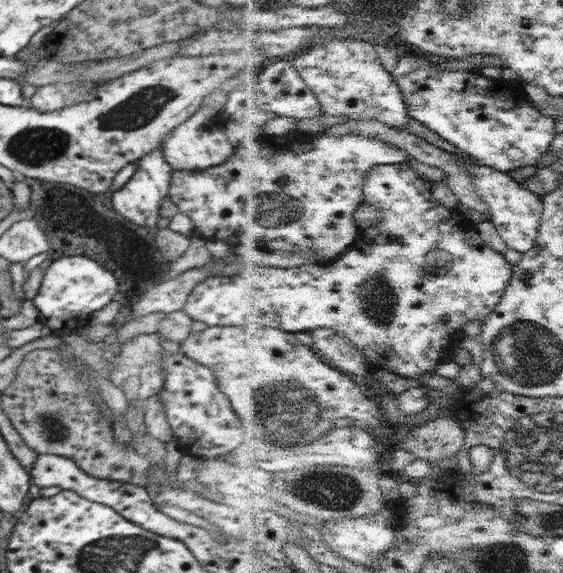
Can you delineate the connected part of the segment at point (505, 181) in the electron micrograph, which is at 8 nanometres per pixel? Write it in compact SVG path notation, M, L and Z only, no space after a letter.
M456 156L458 162L469 166L479 193L491 208L492 221L508 244L508 248L527 253L537 245L543 214L545 213L545 197L536 191L517 182L510 173L498 170L493 166L477 165L462 156Z

